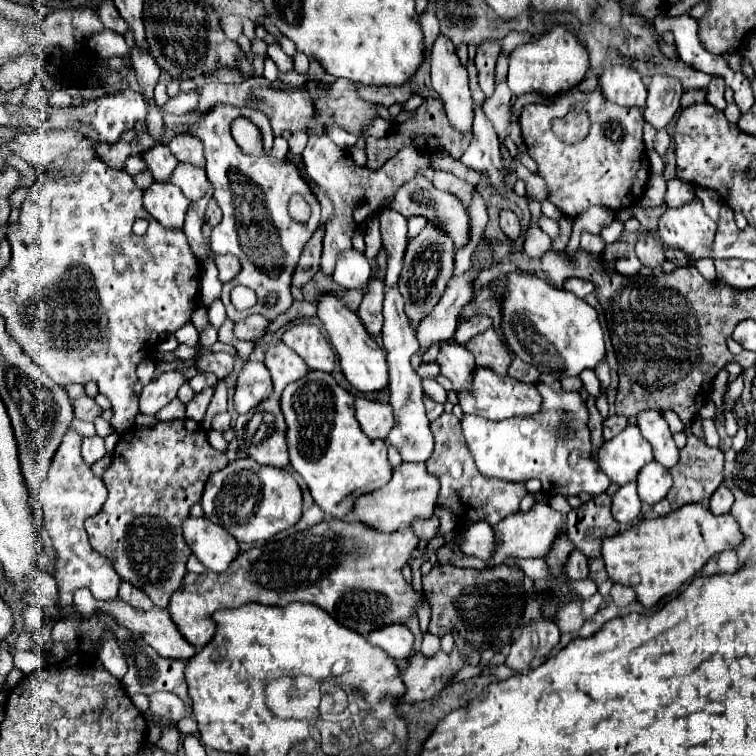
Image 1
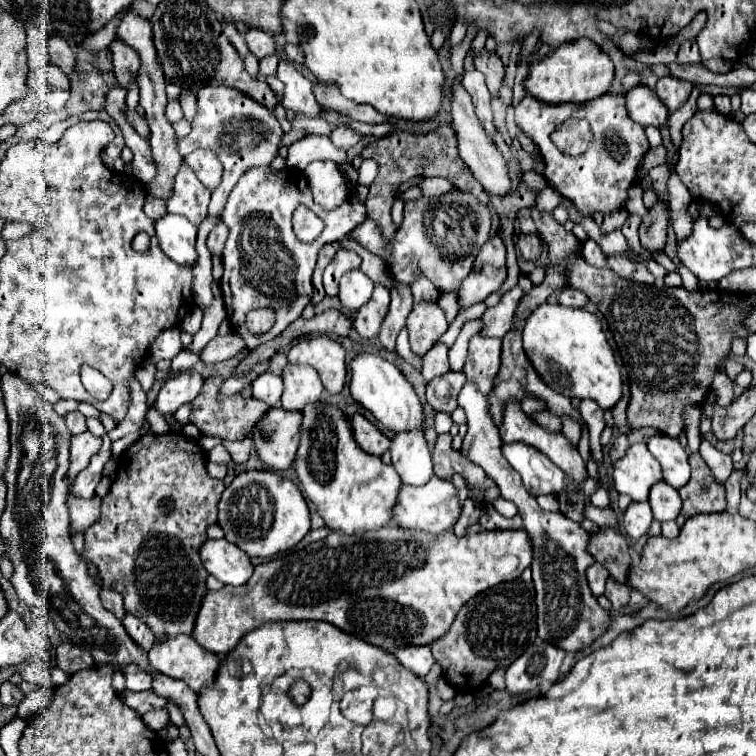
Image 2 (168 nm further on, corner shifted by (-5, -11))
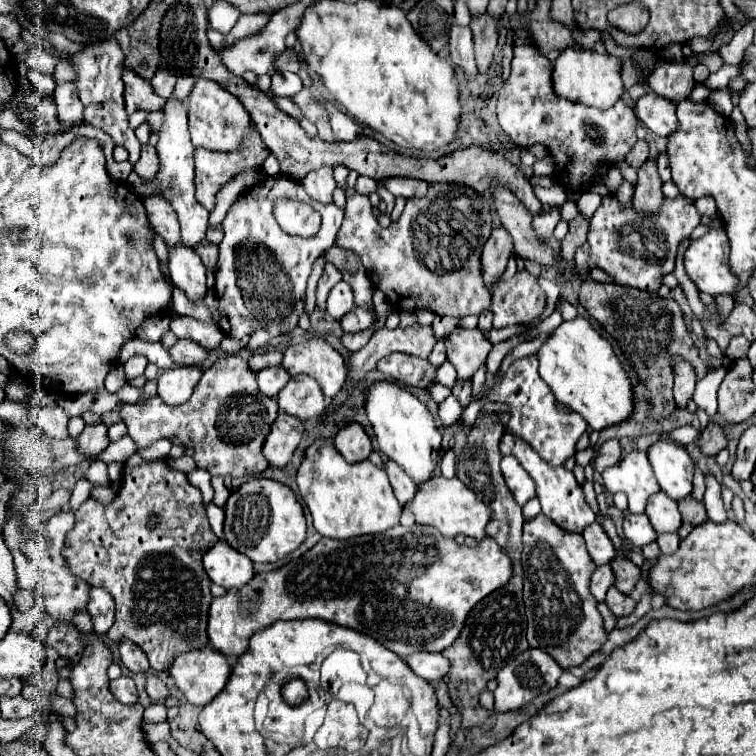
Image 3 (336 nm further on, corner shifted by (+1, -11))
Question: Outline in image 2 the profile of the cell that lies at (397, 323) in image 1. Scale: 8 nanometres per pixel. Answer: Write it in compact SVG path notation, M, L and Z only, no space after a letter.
M403 431L393 437L391 443L393 467L399 473L403 483L425 485L433 475L431 451L425 439L425 431Z

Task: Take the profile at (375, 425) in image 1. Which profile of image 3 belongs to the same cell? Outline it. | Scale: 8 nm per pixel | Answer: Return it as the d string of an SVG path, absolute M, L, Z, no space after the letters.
M351 423L343 427L335 437L335 449L345 457L349 463L359 463L369 457L373 451L371 439L367 437L365 429L359 423Z

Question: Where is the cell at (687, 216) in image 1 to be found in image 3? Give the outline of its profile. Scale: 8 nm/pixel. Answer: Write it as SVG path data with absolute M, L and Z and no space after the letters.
M723 227L713 229L697 241L691 241L685 253L685 269L701 293L717 297L733 295L737 291L739 279L731 275L729 251L731 247L727 243L727 233Z

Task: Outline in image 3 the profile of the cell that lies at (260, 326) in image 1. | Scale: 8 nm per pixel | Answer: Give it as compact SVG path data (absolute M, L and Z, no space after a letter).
M191 339L177 341L169 349L169 355L175 365L201 365L209 357L209 353L203 347L199 347L199 343L195 343Z

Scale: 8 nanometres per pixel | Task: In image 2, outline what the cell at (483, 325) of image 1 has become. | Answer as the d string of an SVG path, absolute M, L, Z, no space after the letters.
M519 285L513 287L511 291L507 291L495 307L491 307L483 313L483 317L481 317L483 327L479 333L483 337L503 337L511 327L513 313L515 313L521 297L523 297L523 289Z

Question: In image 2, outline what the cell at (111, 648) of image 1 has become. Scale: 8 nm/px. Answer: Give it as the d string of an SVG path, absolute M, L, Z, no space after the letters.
M127 665L123 669L123 677L125 677L125 689L129 691L149 691L151 689L151 675L145 673L137 665Z

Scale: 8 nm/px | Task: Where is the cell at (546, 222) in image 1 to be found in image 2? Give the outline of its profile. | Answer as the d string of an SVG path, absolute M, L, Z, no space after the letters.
M545 187L537 196L535 207L541 213L551 213L561 202L561 195L552 187Z

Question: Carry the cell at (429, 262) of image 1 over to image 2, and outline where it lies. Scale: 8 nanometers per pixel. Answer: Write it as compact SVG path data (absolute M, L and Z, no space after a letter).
M439 297L431 301L419 301L413 305L413 311L407 319L409 343L417 355L425 355L439 335L447 331L445 311L439 307Z

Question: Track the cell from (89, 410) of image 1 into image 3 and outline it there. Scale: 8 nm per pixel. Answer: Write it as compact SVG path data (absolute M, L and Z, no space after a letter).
M33 407L29 409L29 419L39 429L55 439L67 439L67 413L61 407Z

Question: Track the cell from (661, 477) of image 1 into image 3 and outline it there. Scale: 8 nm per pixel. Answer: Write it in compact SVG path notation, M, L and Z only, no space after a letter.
M663 491L651 495L647 503L647 517L657 533L677 533L681 527L681 513L677 503Z

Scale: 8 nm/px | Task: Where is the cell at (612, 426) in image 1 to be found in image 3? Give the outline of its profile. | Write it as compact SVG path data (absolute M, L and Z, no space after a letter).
M609 439L609 441L605 441L605 443L599 447L593 465L595 465L595 469L597 469L599 473L603 473L607 467L613 467L613 465L619 463L619 461L621 461L619 441L617 441L617 439Z

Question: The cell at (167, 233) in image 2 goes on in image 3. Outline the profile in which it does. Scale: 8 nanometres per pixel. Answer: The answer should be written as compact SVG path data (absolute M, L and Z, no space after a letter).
M191 247L169 249L169 271L173 287L181 289L189 301L201 301L207 295L207 271Z

